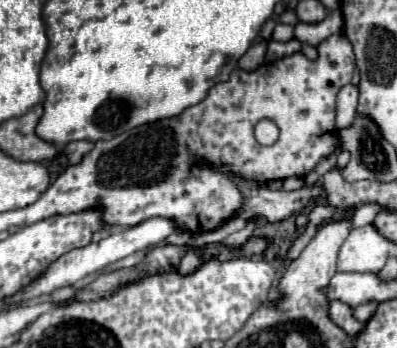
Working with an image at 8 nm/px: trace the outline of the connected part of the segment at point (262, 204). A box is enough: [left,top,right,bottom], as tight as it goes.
[237,180,325,222]

